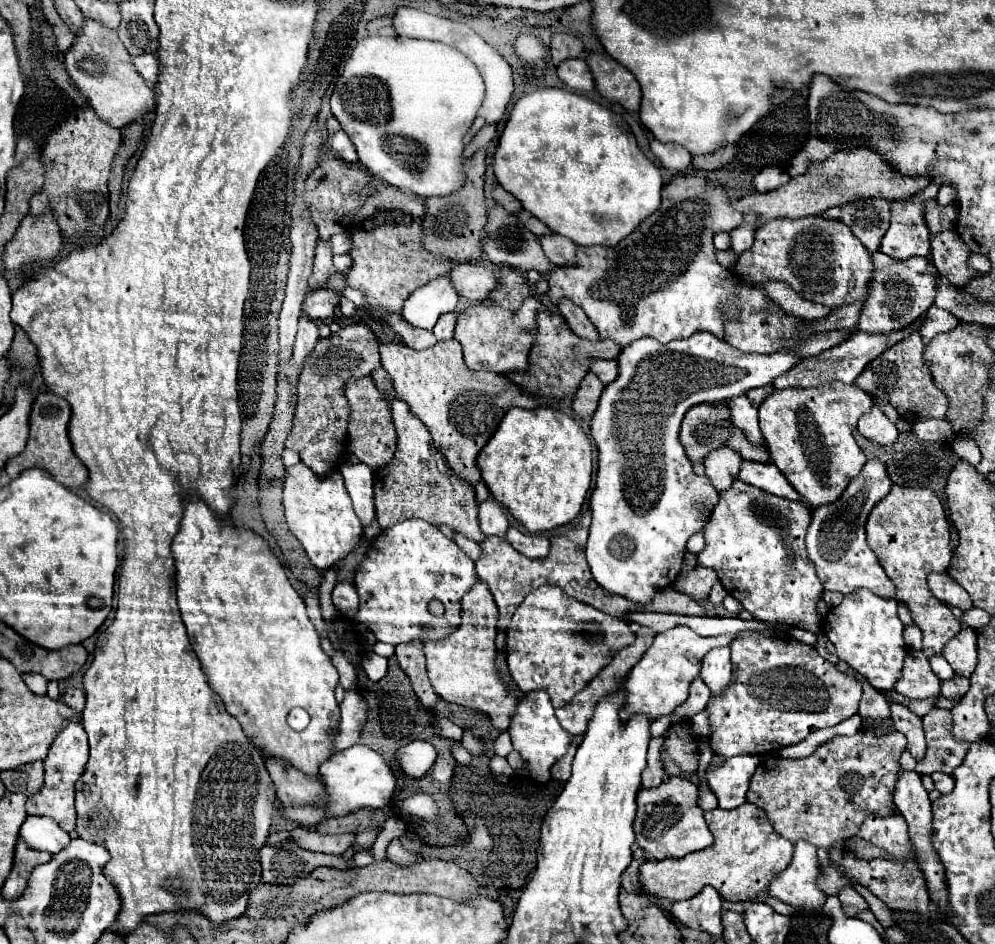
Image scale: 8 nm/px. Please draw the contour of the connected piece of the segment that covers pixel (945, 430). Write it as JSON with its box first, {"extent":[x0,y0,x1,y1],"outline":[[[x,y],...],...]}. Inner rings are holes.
{"extent":[912,419,954,441],"outline":[[[926,419],[926,421],[918,421],[912,427],[914,435],[924,439],[924,441],[942,441],[942,439],[950,439],[954,437],[952,433],[952,425],[946,419]]]}

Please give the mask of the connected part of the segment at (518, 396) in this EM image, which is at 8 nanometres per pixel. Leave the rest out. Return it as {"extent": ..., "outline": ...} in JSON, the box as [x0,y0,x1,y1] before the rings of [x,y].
{"extent":[380,339,558,485],"outline":[[[456,339],[440,341],[430,349],[416,351],[402,343],[380,345],[382,367],[392,375],[394,391],[410,405],[410,411],[428,427],[434,445],[444,453],[448,467],[468,485],[480,481],[476,455],[496,431],[500,419],[510,407],[534,409],[558,403],[556,399],[532,397],[518,385],[492,371],[470,371],[462,359],[462,347]]]}

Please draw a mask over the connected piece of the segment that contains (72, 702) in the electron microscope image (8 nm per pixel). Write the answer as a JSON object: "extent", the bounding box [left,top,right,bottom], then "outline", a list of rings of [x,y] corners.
{"extent":[62,687,86,713],"outline":[[[68,687],[68,689],[66,689],[66,693],[62,695],[62,701],[64,701],[70,709],[74,709],[74,711],[82,713],[82,709],[84,709],[84,705],[86,705],[86,693],[84,693],[82,689]]]}

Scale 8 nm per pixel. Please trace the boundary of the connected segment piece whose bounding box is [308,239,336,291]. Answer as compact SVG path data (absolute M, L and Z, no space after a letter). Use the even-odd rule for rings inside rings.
M324 239L318 241L316 247L316 257L314 257L314 269L312 269L312 277L308 279L308 289L312 291L316 285L330 281L336 275L334 263L332 263L332 251L330 247L324 243Z

